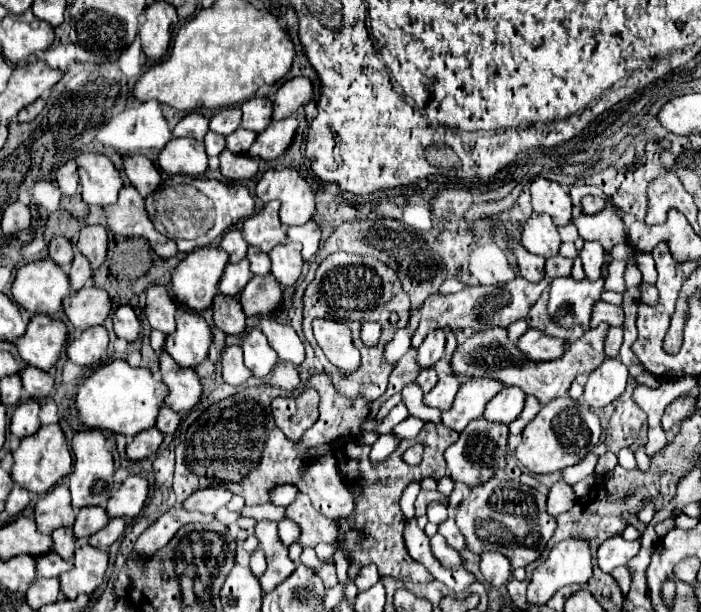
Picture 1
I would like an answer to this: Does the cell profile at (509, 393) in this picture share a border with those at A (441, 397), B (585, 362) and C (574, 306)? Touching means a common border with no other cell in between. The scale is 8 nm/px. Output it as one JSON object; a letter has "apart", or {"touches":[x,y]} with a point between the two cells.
{"A":"apart","B":{"touches":[517,387]},"C":"apart"}

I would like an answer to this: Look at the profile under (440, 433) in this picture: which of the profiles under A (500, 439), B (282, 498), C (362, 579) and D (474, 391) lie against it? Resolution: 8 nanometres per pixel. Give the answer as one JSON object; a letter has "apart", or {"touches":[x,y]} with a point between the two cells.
{"A":{"touches":[444,453]},"B":{"touches":[293,500]},"C":{"touches":[366,565]},"D":{"touches":[449,427]}}

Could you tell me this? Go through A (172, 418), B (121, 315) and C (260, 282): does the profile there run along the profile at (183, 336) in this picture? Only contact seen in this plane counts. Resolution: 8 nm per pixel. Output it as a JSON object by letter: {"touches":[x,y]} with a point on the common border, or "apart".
{"A":"apart","B":"apart","C":"apart"}

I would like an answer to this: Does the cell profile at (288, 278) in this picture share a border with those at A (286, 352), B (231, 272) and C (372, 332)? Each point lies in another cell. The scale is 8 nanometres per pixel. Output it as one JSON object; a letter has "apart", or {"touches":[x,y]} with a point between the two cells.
{"A":"apart","B":"apart","C":"apart"}

